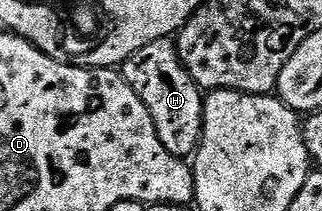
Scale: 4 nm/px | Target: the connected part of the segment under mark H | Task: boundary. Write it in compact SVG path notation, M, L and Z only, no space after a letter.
M169 38L147 42L143 50L135 50L135 54L131 54L131 58L120 65L119 71L131 90L139 94L143 106L147 106L151 122L155 122L155 134L159 134L159 142L163 142L166 150L175 157L192 157L201 144L205 96L189 71L182 67L176 43Z

